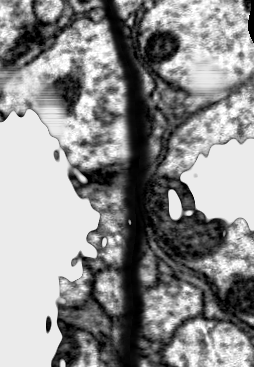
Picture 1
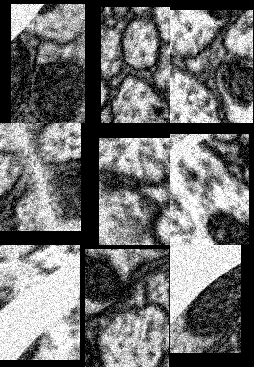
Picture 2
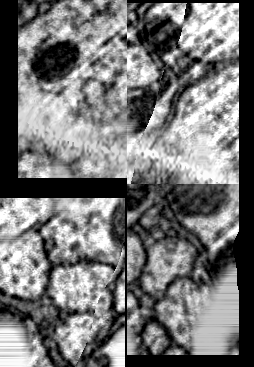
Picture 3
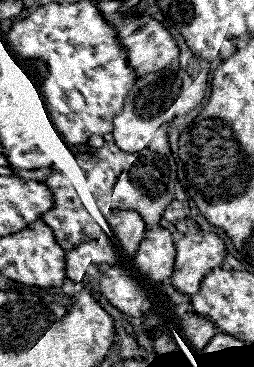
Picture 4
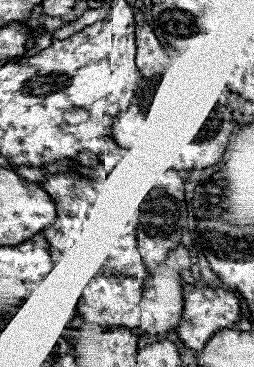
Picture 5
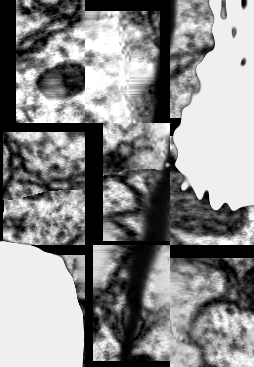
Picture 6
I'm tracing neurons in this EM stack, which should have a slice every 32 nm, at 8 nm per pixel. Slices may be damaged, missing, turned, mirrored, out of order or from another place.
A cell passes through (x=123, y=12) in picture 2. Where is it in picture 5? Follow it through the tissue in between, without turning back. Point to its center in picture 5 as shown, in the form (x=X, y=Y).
(x=177, y=260)

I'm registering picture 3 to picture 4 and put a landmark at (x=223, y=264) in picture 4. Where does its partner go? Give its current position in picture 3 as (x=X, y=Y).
(x=193, y=273)

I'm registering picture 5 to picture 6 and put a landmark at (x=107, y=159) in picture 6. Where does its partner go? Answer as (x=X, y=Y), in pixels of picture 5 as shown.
(x=65, y=165)

